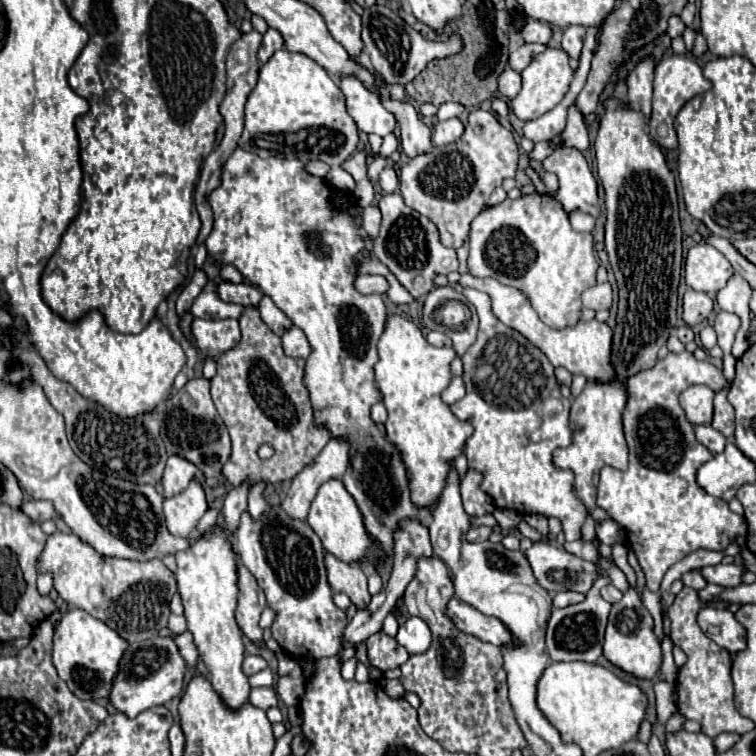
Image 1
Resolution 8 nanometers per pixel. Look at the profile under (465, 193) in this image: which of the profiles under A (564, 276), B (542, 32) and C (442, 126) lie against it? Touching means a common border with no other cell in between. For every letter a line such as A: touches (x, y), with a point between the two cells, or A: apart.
A: touches (473, 220)
B: apart
C: touches (452, 141)

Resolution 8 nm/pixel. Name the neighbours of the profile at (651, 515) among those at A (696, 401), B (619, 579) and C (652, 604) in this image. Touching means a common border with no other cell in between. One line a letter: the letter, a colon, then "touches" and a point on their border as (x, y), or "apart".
A: touches (685, 389)
B: apart
C: touches (651, 590)

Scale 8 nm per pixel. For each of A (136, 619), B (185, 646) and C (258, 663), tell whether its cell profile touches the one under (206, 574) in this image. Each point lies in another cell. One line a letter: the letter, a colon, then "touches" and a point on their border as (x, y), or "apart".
A: touches (176, 582)
B: touches (194, 643)
C: touches (243, 669)

